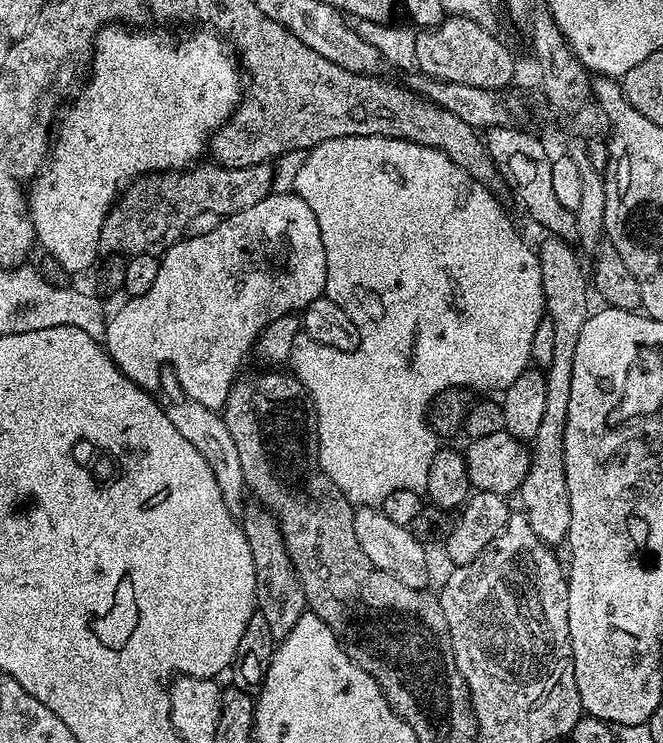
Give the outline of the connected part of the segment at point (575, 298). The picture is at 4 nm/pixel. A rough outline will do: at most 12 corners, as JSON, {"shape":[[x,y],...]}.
{"shape":[[559,236],[538,244],[554,322],[546,414],[519,507],[549,546],[569,539],[564,427],[590,280]]}

